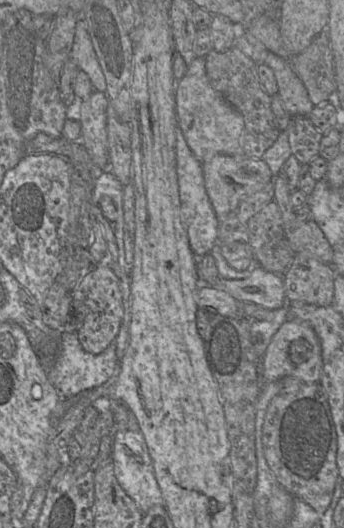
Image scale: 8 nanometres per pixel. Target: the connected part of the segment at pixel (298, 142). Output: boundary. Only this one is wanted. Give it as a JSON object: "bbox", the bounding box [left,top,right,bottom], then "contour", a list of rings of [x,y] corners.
{"bbox":[286,116,322,164],"contour":[[[303,116],[293,117],[286,131],[292,154],[300,164],[310,164],[319,155],[322,133]]]}

